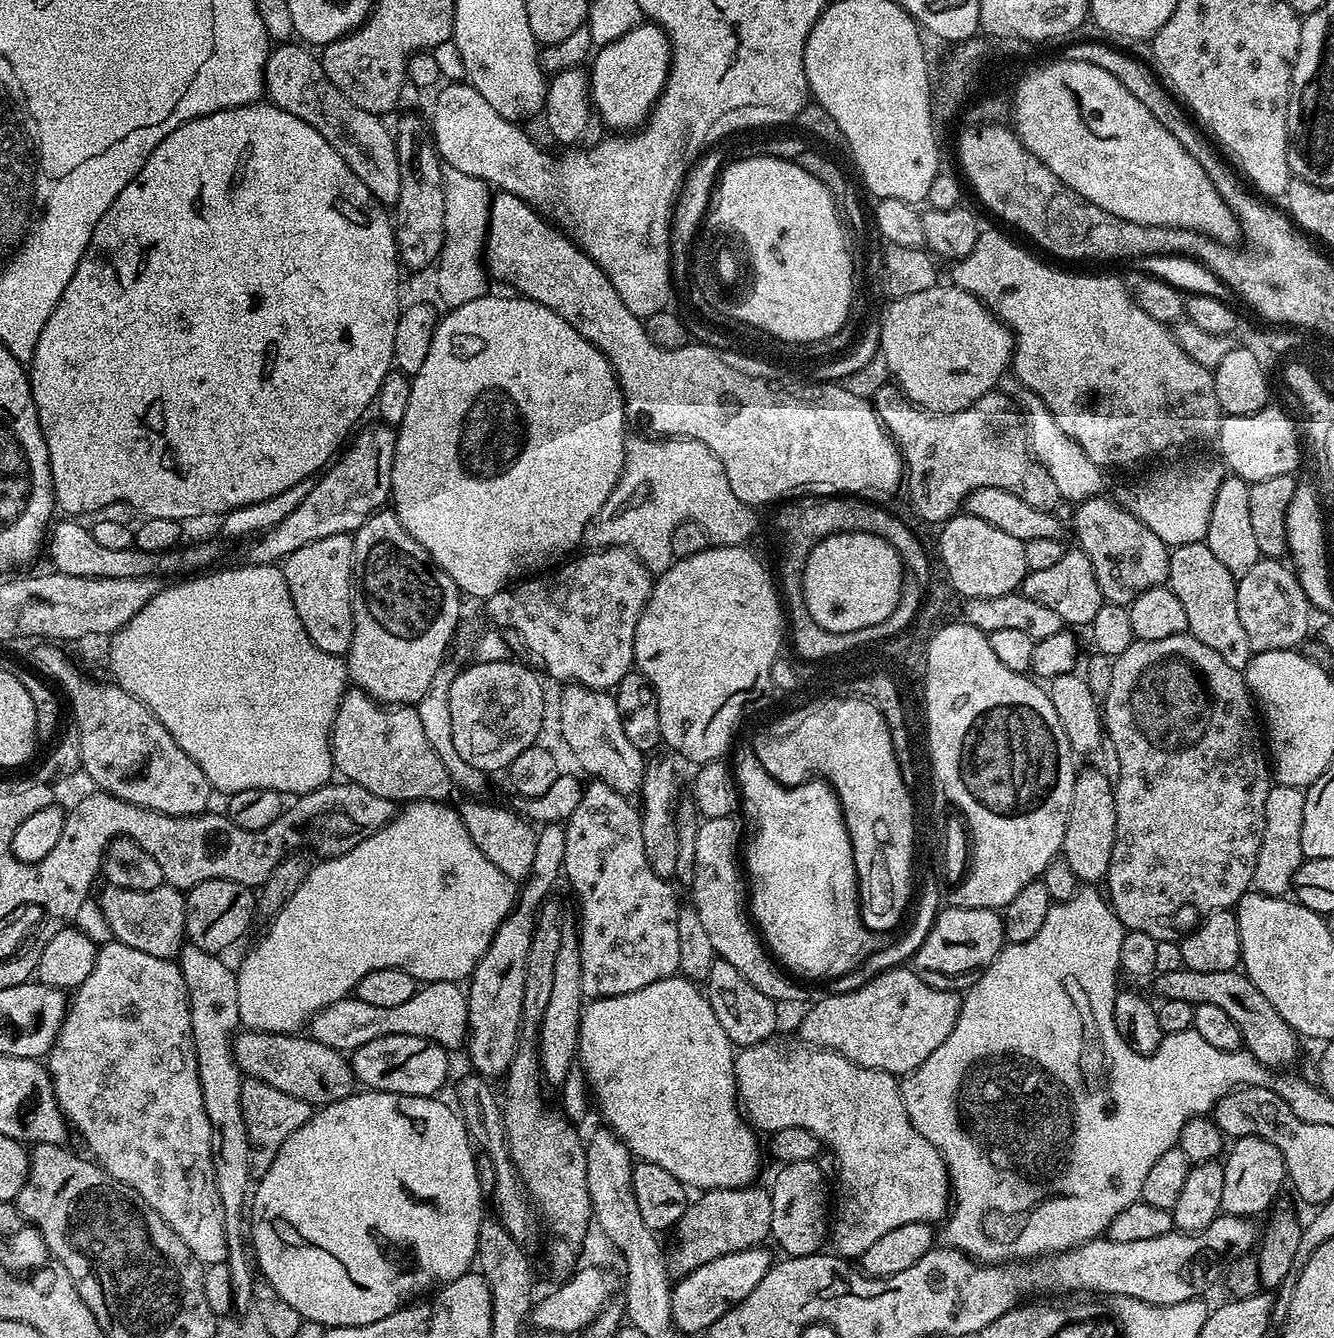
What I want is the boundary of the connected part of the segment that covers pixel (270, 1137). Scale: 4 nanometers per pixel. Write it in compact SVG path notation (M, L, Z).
M251 1078L241 1083L240 1105L250 1142L250 1174L259 1178L266 1174L266 1170L270 1170L270 1166L274 1166L274 1158L278 1158L282 1142L286 1142L286 1138L290 1138L294 1130L301 1128L312 1117L314 1108L290 1094L282 1094L282 1090L274 1090L274 1086L266 1082Z

